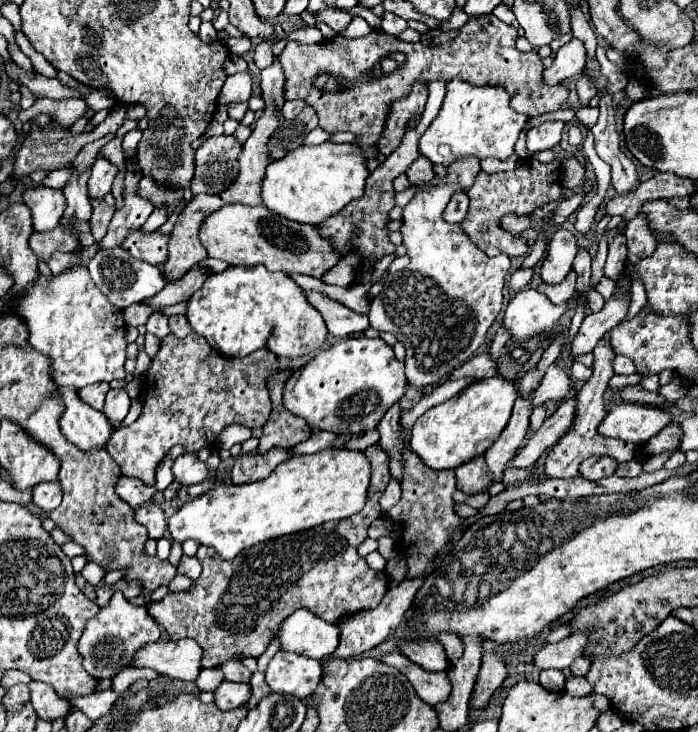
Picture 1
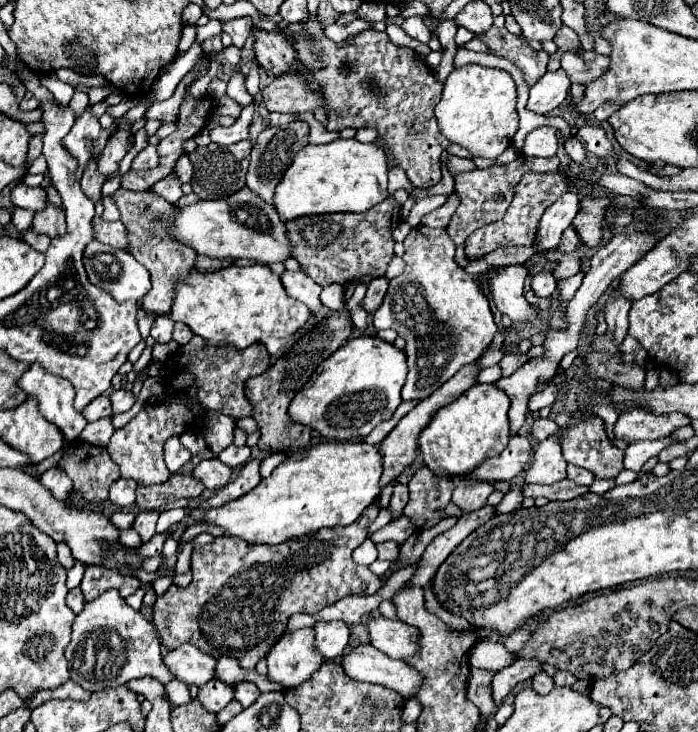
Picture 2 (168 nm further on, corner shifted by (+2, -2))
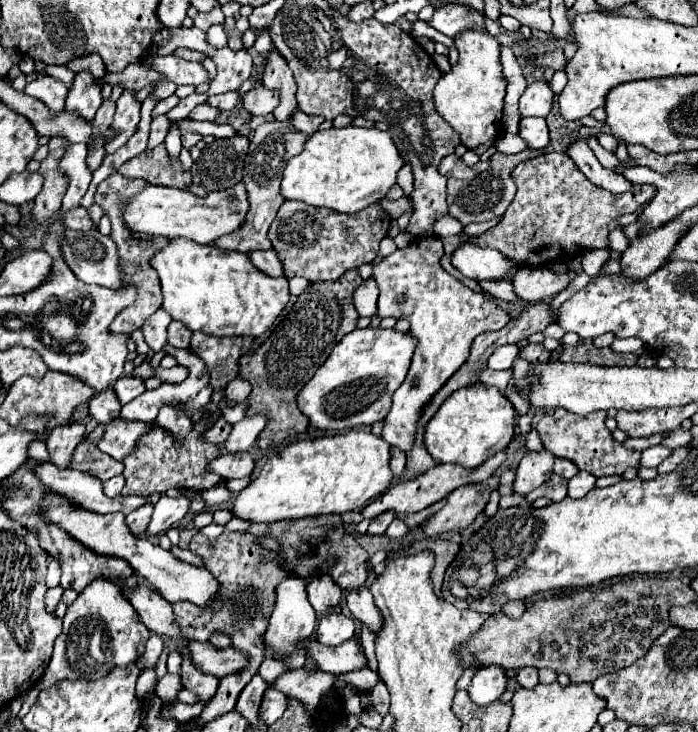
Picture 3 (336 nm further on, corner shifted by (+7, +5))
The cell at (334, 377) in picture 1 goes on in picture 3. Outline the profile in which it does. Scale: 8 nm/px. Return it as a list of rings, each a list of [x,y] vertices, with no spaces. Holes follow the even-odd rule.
[[[382,327],[354,329],[332,349],[324,365],[304,385],[302,393],[298,393],[298,407],[302,409],[302,413],[308,415],[312,427],[324,431],[344,431],[344,429],[354,429],[362,425],[372,425],[376,421],[384,421],[392,405],[392,395],[402,385],[408,373],[414,349],[416,349],[416,339],[408,331],[400,333],[396,329],[382,329]]]

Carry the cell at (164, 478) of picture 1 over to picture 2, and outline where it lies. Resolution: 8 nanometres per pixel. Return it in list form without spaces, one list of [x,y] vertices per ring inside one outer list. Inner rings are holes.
[[[171,438],[167,444],[165,444],[165,464],[169,468],[171,474],[175,474],[187,460],[191,458],[189,450],[185,450],[179,442],[179,438]]]

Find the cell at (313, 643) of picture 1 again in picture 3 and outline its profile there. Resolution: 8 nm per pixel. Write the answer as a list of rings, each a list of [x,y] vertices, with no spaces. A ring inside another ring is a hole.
[[[330,613],[324,615],[318,621],[318,641],[324,645],[340,645],[344,641],[348,641],[354,635],[354,621],[342,613]]]

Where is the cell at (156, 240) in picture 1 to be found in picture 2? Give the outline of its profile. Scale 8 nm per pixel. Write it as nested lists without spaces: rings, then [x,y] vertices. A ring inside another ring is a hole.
[[[95,216],[95,238],[103,244],[109,244],[119,250],[129,250],[129,238],[127,228],[121,220],[117,222],[105,222],[103,218]]]

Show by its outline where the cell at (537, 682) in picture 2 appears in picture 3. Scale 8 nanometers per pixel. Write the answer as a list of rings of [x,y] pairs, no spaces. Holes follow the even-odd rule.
[[[524,667],[516,673],[516,681],[520,687],[534,687],[538,685],[538,669],[534,667]]]

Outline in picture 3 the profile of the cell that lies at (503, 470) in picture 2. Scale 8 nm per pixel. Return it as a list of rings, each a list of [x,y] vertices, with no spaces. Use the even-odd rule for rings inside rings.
[[[506,451],[502,453],[496,453],[494,457],[490,457],[486,463],[482,463],[480,467],[476,469],[464,469],[464,467],[458,467],[458,465],[436,465],[434,469],[418,475],[416,479],[412,481],[404,481],[404,483],[396,483],[392,485],[386,493],[382,493],[378,499],[374,499],[372,503],[368,503],[360,513],[364,519],[376,519],[380,513],[386,513],[386,511],[394,511],[396,515],[400,513],[416,513],[416,511],[422,511],[426,507],[430,507],[432,503],[448,497],[454,489],[462,487],[462,485],[470,485],[470,483],[484,483],[498,467],[500,463],[506,459]]]

